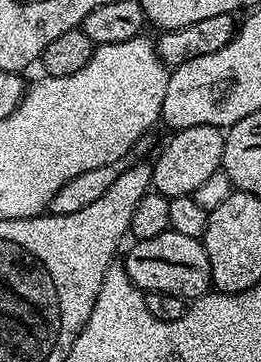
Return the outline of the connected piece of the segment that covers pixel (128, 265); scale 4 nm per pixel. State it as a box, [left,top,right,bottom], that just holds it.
[121,230,212,302]

